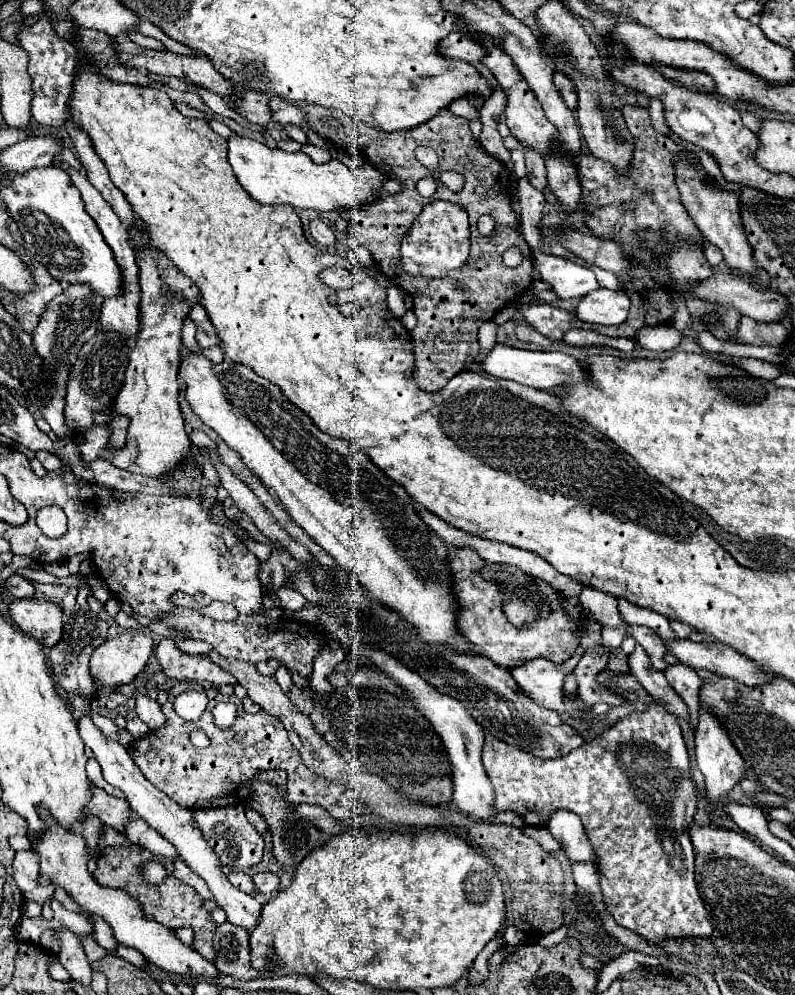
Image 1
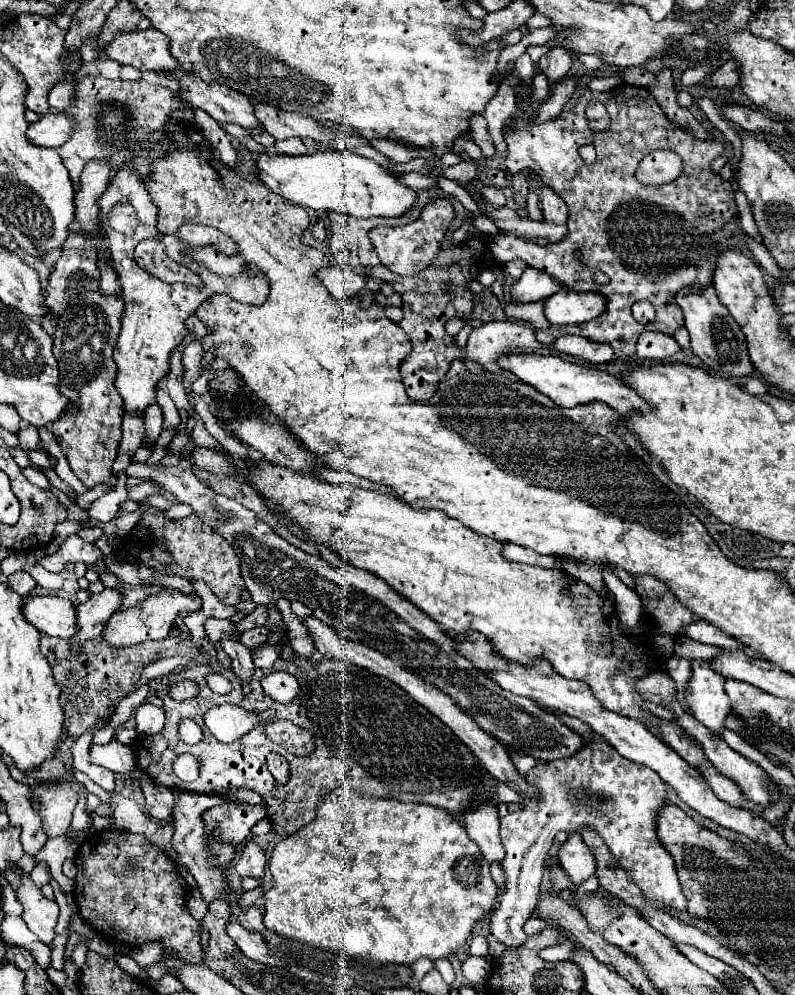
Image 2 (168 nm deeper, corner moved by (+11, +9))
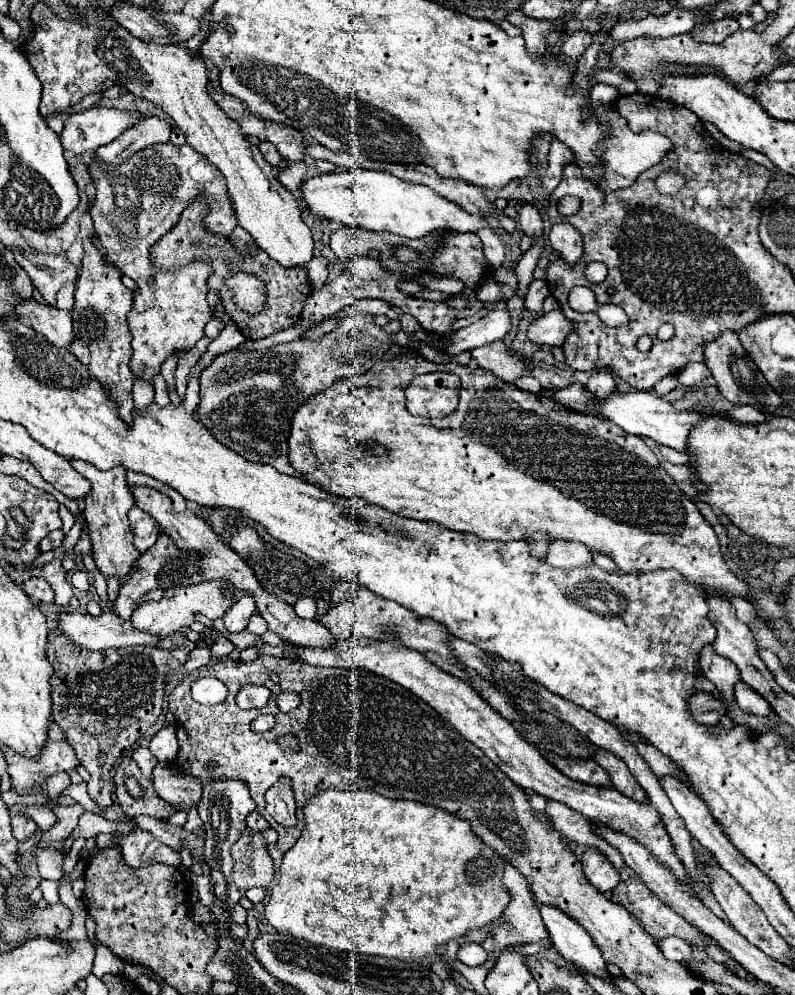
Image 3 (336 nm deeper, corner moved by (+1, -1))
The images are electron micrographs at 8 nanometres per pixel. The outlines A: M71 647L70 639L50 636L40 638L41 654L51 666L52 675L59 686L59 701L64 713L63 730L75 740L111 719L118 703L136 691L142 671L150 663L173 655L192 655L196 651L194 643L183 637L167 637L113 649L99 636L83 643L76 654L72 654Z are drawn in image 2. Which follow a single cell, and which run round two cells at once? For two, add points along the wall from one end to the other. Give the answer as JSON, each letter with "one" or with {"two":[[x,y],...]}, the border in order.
{"A":"one"}

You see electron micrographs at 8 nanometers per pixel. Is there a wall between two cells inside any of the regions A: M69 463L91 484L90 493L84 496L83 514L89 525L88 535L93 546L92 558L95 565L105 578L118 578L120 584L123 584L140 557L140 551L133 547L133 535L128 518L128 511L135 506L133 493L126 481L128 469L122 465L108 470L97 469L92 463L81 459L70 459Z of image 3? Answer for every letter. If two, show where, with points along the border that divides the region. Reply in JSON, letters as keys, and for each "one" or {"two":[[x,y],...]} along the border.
{"A":"one"}

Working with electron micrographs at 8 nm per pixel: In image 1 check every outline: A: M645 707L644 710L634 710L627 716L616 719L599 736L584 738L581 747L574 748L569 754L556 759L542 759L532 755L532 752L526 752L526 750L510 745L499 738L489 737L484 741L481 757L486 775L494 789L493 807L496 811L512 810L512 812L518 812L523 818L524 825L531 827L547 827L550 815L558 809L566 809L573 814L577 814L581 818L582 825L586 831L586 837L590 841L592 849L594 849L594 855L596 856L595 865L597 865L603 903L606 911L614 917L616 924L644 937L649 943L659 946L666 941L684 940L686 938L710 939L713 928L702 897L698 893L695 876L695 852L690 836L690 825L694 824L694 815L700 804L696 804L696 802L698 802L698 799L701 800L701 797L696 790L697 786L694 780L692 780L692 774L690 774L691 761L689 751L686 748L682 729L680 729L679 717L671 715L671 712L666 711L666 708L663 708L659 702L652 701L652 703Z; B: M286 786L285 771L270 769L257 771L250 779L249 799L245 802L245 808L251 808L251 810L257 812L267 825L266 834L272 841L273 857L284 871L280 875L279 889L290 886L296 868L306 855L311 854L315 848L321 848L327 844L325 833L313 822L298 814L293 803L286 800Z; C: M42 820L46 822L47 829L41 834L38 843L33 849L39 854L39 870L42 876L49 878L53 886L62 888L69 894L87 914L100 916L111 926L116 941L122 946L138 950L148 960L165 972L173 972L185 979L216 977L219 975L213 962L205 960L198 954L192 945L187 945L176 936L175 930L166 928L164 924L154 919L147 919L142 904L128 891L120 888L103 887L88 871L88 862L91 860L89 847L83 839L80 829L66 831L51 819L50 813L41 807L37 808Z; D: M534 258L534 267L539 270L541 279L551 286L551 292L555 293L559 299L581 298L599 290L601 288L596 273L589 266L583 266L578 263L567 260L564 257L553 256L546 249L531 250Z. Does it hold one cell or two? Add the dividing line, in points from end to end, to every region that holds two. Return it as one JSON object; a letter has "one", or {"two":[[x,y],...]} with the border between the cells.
{"A":"one","B":"one","C":"one","D":"one"}

